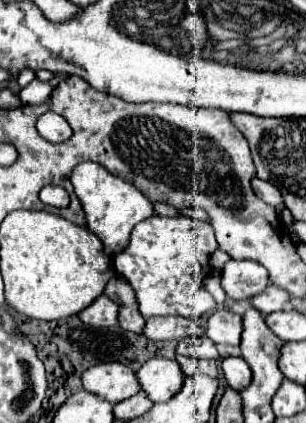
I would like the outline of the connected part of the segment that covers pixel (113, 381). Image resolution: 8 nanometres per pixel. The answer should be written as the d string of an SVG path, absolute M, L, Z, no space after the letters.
M102 362L90 366L82 374L82 386L112 404L126 400L140 390L134 372L120 362Z

